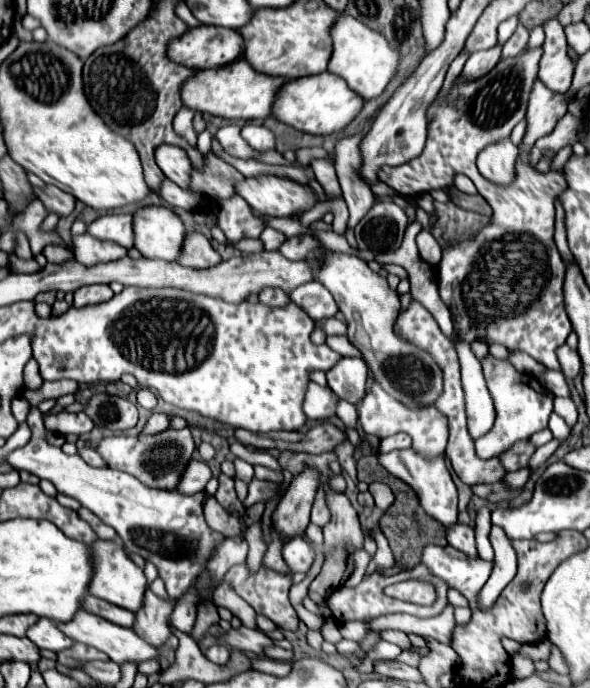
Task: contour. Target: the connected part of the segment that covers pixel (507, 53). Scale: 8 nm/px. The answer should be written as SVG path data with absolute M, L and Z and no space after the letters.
M519 25L515 33L509 37L509 41L503 45L503 55L501 57L515 57L529 41L529 29L525 25Z

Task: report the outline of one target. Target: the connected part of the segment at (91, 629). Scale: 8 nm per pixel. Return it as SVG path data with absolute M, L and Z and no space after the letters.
M85 609L77 611L77 615L73 617L73 621L57 625L57 627L67 637L71 637L75 643L85 643L85 645L91 645L91 647L107 653L115 663L125 663L125 661L141 663L141 661L147 661L147 659L159 659L159 651L153 645L145 643L139 635L135 635L135 631L125 629L125 627L117 627L115 623L107 623L105 619L101 619L97 615L91 615Z

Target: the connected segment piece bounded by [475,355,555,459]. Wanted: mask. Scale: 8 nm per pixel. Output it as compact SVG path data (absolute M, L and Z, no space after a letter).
M487 355L481 359L481 365L483 365L485 383L491 393L497 417L495 417L491 431L475 441L475 451L481 459L491 459L491 457L497 457L499 451L505 451L505 447L509 447L517 441L528 439L533 433L545 429L549 415L553 413L555 395L551 391L547 391L547 387L535 375L519 373L505 359L495 359L495 357Z

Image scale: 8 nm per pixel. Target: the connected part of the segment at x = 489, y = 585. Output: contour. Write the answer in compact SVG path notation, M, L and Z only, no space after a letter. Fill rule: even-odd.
M499 525L491 527L489 539L495 549L495 561L493 561L493 571L491 571L489 581L479 591L479 603L483 605L483 609L491 607L497 601L503 587L515 577L515 569L517 569L517 559L515 559L515 551L511 547L511 541L507 539L505 531Z

